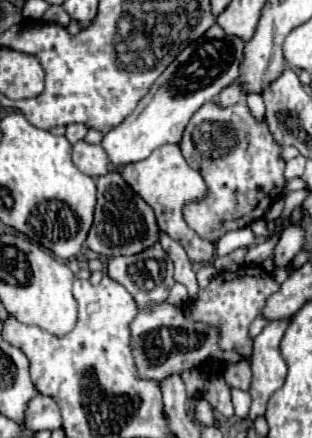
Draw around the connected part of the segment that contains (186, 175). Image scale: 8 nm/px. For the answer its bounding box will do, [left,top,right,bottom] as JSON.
[122,144,216,264]

